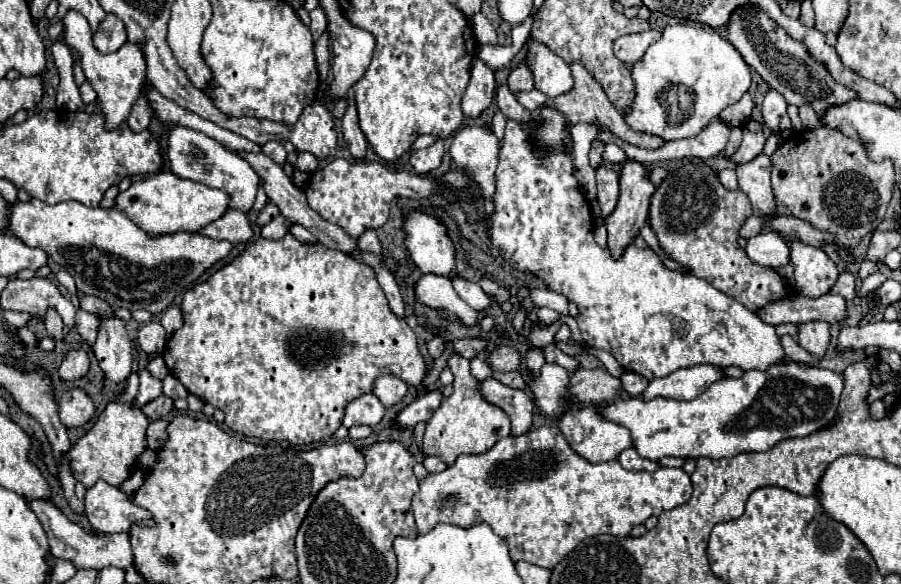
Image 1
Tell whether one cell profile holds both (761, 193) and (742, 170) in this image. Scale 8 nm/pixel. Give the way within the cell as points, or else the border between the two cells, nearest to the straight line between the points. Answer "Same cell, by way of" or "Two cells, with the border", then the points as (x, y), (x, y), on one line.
Same cell, by way of (754, 185)

